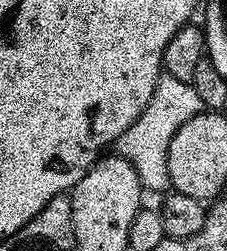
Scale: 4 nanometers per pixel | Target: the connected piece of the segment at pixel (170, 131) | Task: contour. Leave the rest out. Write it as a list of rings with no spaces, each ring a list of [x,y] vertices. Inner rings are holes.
[[[163,73],[159,78],[156,88],[152,92],[152,100],[148,100],[148,108],[140,112],[140,116],[118,137],[116,153],[132,168],[136,168],[136,176],[140,176],[140,184],[143,191],[171,189],[170,177],[168,176],[168,146],[172,144],[172,136],[180,132],[180,124],[192,120],[192,116],[203,113],[204,107],[200,95],[191,82],[176,80],[168,73]]]

